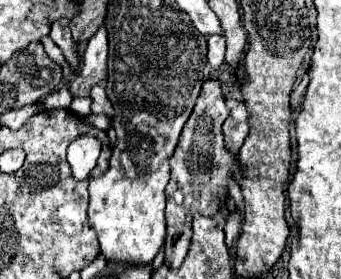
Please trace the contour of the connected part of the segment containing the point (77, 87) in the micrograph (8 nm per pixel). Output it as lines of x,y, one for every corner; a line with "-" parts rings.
102,25
96,35
88,41
88,47
82,55
82,65
76,79
70,83
70,93
74,97
90,95
92,87
106,79
108,75
108,31

